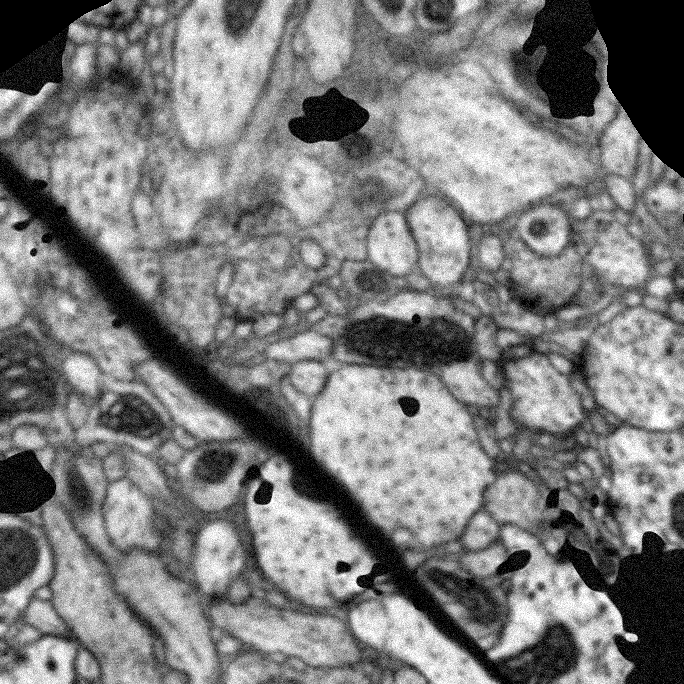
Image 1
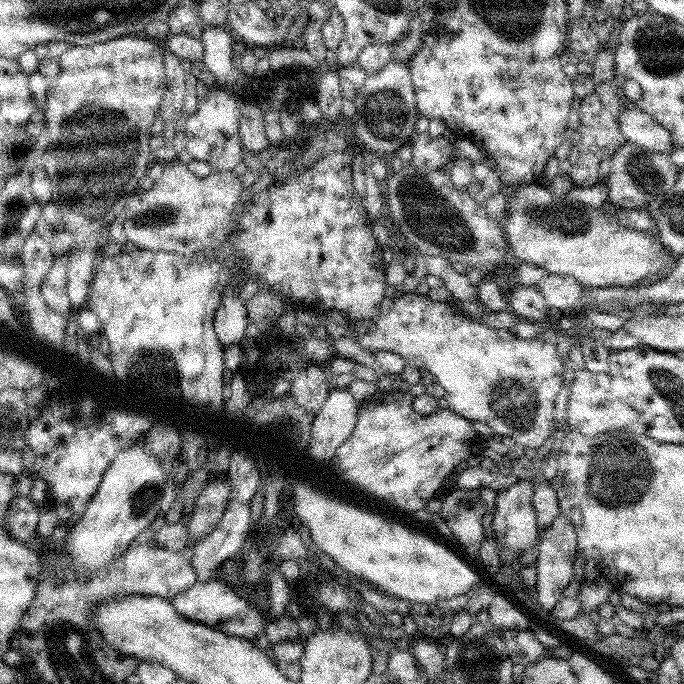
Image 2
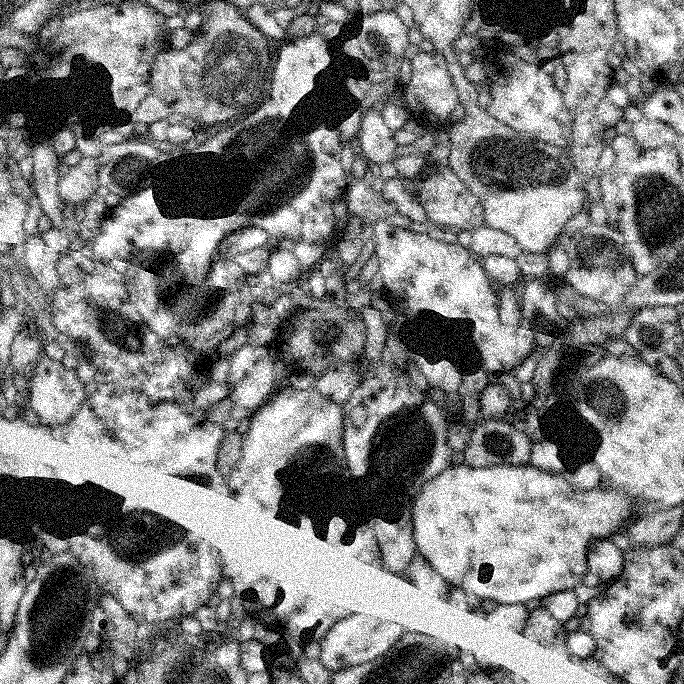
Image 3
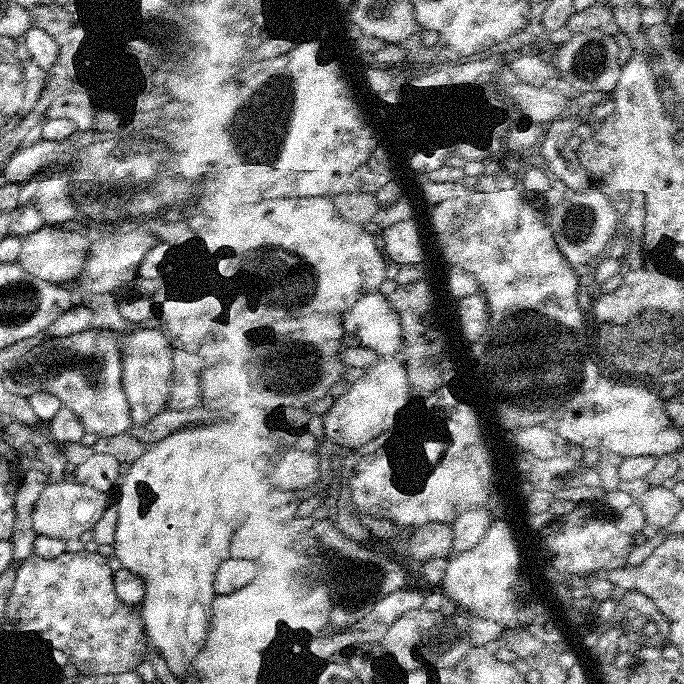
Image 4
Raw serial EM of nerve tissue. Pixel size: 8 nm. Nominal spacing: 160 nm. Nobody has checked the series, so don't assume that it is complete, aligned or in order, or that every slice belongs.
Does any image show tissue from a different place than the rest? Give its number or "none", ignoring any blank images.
1

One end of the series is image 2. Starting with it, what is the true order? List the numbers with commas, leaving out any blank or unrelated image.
2, 3, 4

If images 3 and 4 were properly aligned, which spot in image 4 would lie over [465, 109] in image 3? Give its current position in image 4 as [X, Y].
[554, 570]

